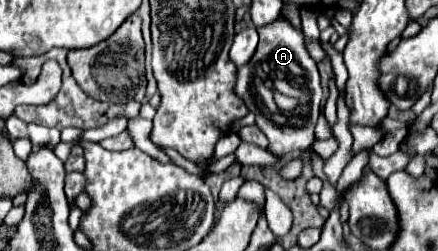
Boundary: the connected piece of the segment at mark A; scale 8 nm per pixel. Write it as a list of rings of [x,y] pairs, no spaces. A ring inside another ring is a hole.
[[[284,17],[274,21],[272,25],[260,27],[258,33],[260,33],[260,43],[256,47],[256,53],[244,67],[238,67],[234,91],[246,103],[248,111],[256,115],[256,125],[262,129],[262,133],[270,141],[270,145],[268,145],[270,153],[282,157],[290,151],[310,151],[312,141],[314,141],[314,127],[316,127],[316,119],[318,119],[318,111],[320,111],[320,101],[322,101],[318,67],[304,47],[302,33],[296,31]],[[256,75],[266,77],[272,83],[272,89],[278,89],[282,83],[286,83],[284,85],[284,93],[286,93],[286,89],[292,87],[294,89],[292,93],[298,99],[298,105],[292,111],[278,111],[278,113],[268,111],[266,105],[262,105],[256,97],[256,89],[252,83]]]

